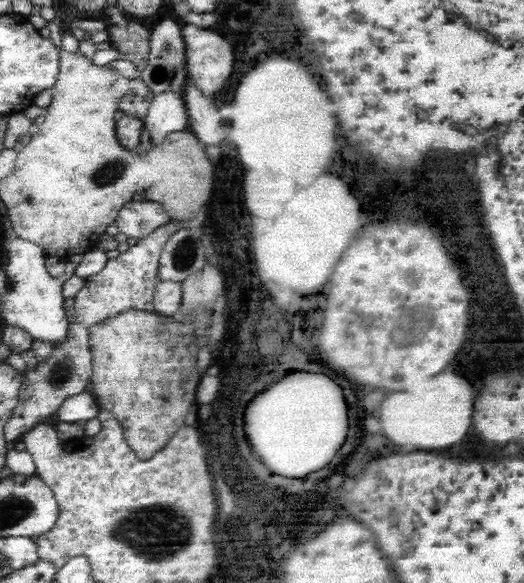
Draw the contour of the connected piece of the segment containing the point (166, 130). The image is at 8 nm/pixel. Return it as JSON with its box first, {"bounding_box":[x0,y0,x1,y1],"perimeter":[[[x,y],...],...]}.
{"bounding_box":[143,92,188,148],"perimeter":[[[162,92],[148,103],[148,112],[143,121],[144,128],[149,133],[149,148],[159,146],[170,132],[185,130],[188,118],[182,93]]]}

